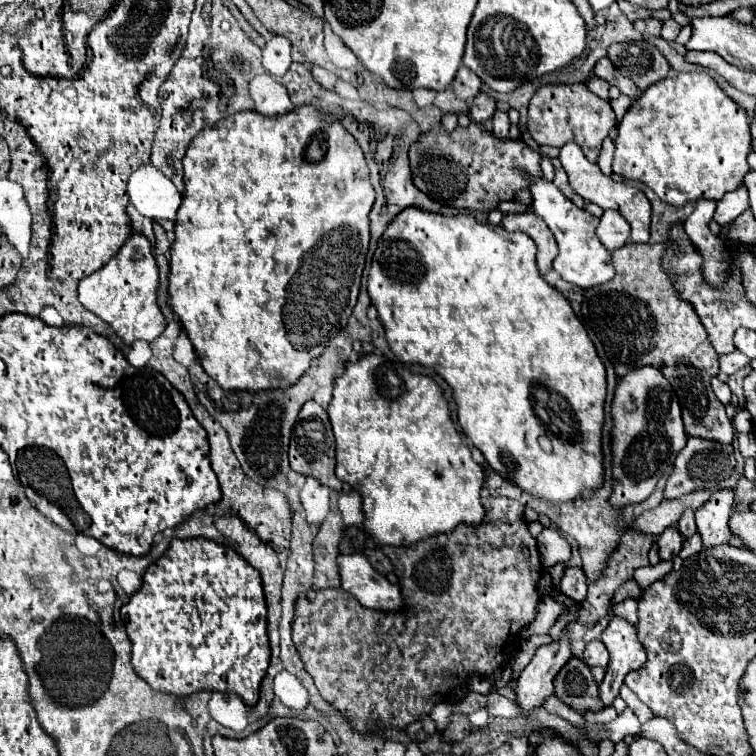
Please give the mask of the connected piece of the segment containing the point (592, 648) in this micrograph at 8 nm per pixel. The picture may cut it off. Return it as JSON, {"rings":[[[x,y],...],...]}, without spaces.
{"rings":[[[591,640],[587,646],[585,646],[585,652],[583,652],[583,660],[589,668],[593,666],[601,666],[601,668],[607,668],[609,664],[609,654],[607,654],[607,648],[603,646],[601,640]]]}

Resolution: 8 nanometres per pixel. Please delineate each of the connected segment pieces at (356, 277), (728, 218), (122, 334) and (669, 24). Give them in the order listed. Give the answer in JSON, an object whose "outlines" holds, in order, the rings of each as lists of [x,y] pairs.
{"outlines":[[[[301,106],[283,116],[273,118],[265,118],[259,112],[247,110],[241,114],[233,114],[217,122],[215,126],[205,126],[187,148],[187,154],[183,158],[183,172],[185,194],[175,220],[175,242],[171,246],[167,290],[173,314],[179,318],[181,328],[187,332],[203,370],[223,390],[245,390],[257,394],[261,390],[293,386],[309,368],[309,362],[323,354],[325,344],[333,336],[333,332],[341,332],[347,326],[347,320],[357,302],[361,272],[369,246],[367,216],[375,200],[375,190],[369,182],[369,168],[365,164],[365,156],[357,140],[343,128],[339,120],[323,116],[313,106]]],[[[739,186],[737,190],[725,194],[725,198],[717,202],[715,222],[717,224],[729,224],[745,210],[747,210],[747,190],[743,186]]],[[[131,234],[123,248],[103,268],[79,282],[79,302],[89,312],[105,320],[125,344],[135,340],[151,342],[165,330],[165,320],[157,306],[157,284],[159,268],[151,254],[149,240],[145,236]]],[[[667,20],[667,22],[663,22],[663,30],[661,30],[661,38],[663,40],[675,40],[677,36],[679,36],[679,30],[681,30],[681,26],[675,22],[675,20]]]]}

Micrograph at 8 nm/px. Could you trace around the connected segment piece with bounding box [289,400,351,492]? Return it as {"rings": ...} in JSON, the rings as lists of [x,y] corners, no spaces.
{"rings":[[[315,400],[305,402],[305,406],[299,412],[299,418],[293,426],[293,434],[291,434],[291,446],[289,446],[289,462],[291,468],[299,474],[305,476],[313,476],[315,480],[319,480],[321,484],[329,486],[331,490],[337,492],[349,492],[351,486],[337,480],[335,476],[335,438],[331,432],[331,422],[327,418],[327,412],[321,404],[317,404]]]}

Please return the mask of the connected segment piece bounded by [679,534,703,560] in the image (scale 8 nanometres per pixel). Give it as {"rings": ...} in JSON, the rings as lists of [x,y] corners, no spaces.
{"rings":[[[695,534],[693,538],[689,538],[689,540],[683,544],[683,550],[681,550],[679,556],[685,560],[685,558],[701,552],[701,548],[703,548],[703,546],[701,546],[701,538],[699,538],[699,534]]]}

